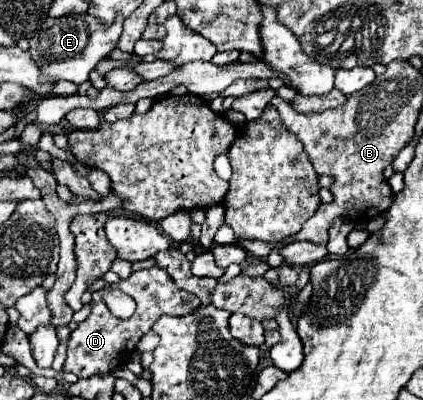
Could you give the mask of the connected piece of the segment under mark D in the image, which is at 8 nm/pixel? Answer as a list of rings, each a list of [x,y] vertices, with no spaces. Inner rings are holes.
[[[150,267],[150,269],[134,271],[128,279],[118,281],[114,285],[106,285],[102,291],[92,293],[92,303],[90,305],[92,305],[90,317],[86,321],[78,323],[78,327],[70,335],[68,357],[66,357],[66,363],[64,363],[64,371],[72,371],[80,379],[82,377],[92,377],[92,375],[104,375],[104,373],[110,373],[116,367],[126,365],[130,355],[134,353],[136,343],[140,341],[140,337],[150,331],[152,323],[162,313],[166,313],[166,315],[188,315],[200,305],[200,299],[196,299],[196,295],[176,287],[174,281],[162,269]],[[112,289],[120,289],[136,301],[136,311],[130,319],[122,321],[122,319],[114,317],[110,313],[110,309],[106,307],[106,303],[102,301],[102,295],[106,291],[112,291]]]

